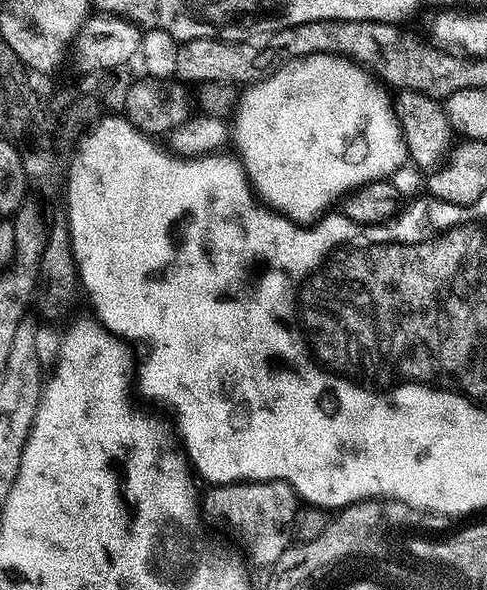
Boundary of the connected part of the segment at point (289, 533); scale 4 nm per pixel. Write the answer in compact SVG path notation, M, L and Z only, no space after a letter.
M234 482L213 484L208 489L203 494L204 513L206 510L211 517L222 518L238 530L252 559L261 559L269 568L294 541L299 499L288 482Z

